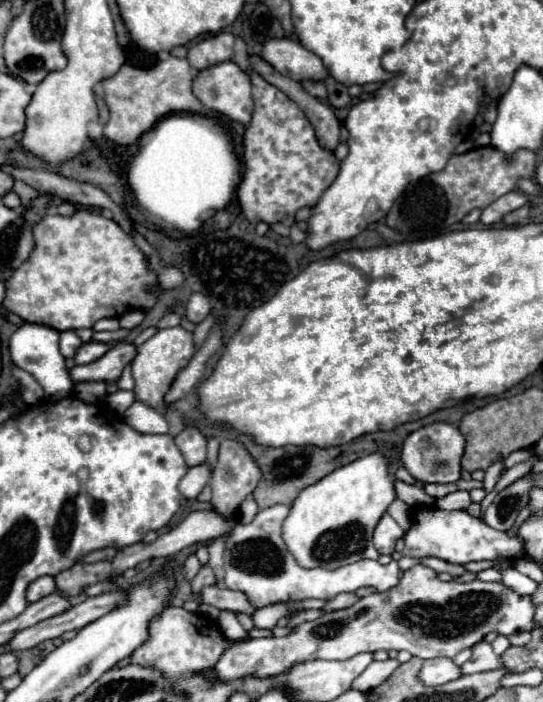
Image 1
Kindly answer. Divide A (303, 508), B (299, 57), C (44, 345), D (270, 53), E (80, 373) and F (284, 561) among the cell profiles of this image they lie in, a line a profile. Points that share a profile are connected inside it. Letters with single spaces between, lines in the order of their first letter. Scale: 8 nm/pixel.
A
B D
C
E
F

